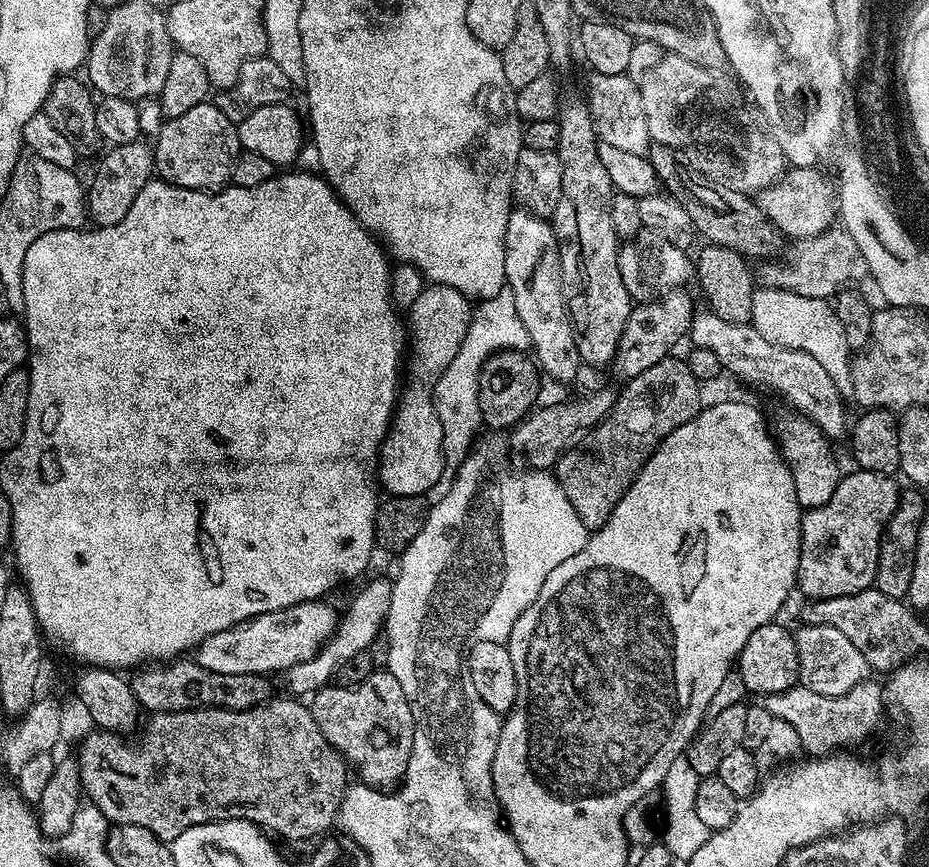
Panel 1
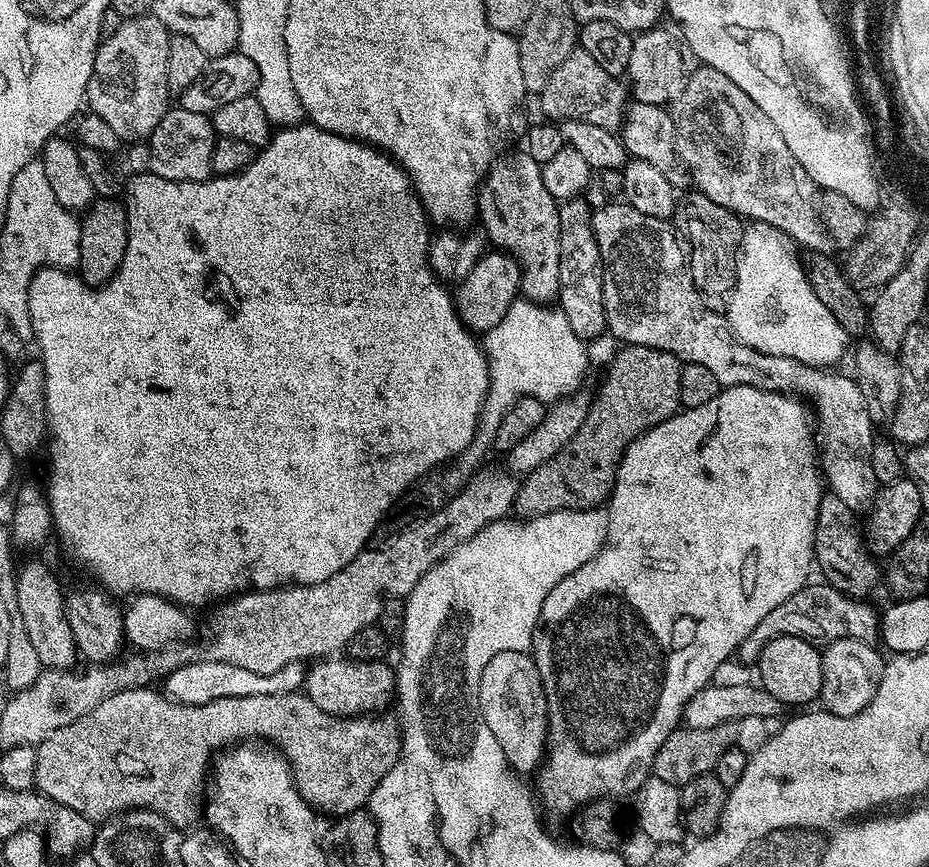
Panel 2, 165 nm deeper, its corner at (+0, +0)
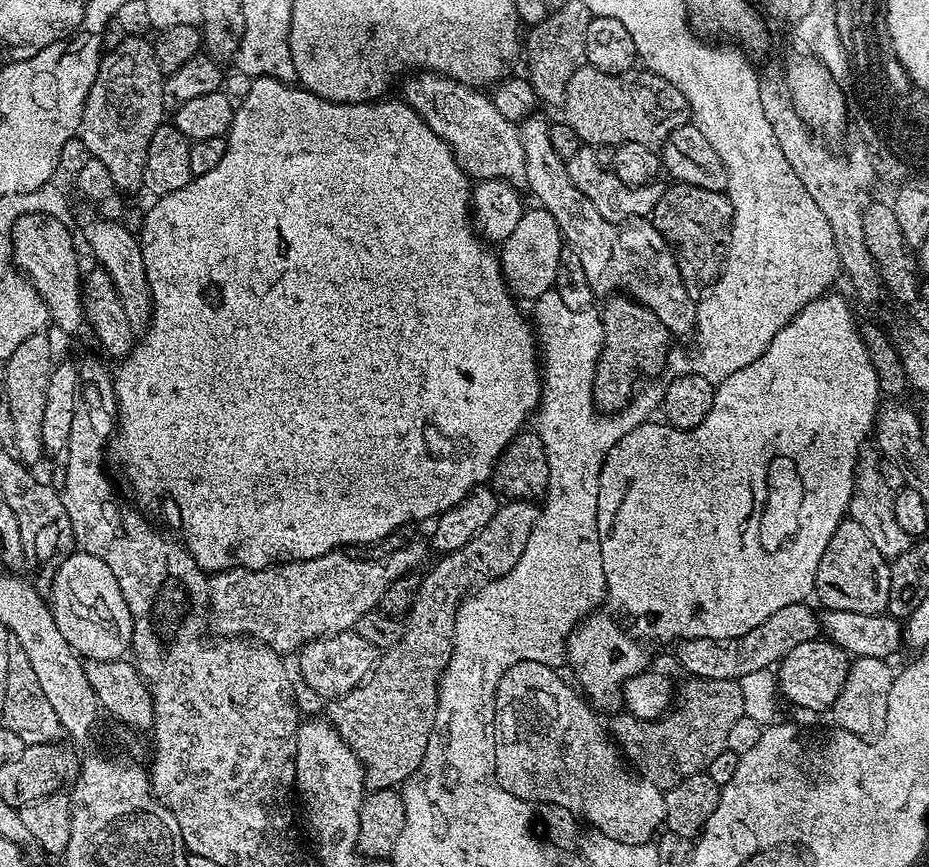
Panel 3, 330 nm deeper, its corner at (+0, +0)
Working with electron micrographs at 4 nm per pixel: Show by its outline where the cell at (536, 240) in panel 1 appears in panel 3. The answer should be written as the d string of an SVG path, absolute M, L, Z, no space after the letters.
M427 70L417 71L408 78L404 84L403 103L409 104L424 119L426 126L430 126L430 130L434 130L434 134L442 138L442 142L450 148L458 166L467 176L476 182L524 180L526 162L520 131L515 123L498 112L487 95L483 96L483 91Z

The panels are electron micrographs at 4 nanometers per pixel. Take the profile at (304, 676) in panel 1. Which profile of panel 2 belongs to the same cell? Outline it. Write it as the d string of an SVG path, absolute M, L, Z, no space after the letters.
M192 660L176 668L162 681L163 691L171 700L186 706L206 706L206 702L218 702L218 698L254 698L254 694L286 694L303 689L306 679L306 668L297 662L290 666L282 666L282 670L274 670L274 674L254 674L254 670L246 670L243 666L230 666L230 662L217 660Z

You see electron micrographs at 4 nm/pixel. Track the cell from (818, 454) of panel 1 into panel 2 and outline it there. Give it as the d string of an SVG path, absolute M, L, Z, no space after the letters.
M825 491L824 497L818 502L818 522L814 530L814 564L821 572L823 583L838 589L842 594L857 598L868 598L876 588L876 583L881 583L882 568L868 551L865 533L862 524L856 521L857 509L846 506L838 494Z

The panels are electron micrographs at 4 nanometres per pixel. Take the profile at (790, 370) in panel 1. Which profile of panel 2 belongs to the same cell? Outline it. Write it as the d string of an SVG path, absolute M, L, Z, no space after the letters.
M608 202L605 208L597 207L593 211L592 229L604 271L602 302L606 310L607 335L621 340L619 343L624 346L650 346L654 350L666 350L674 354L684 364L706 366L706 370L710 370L710 374L718 378L721 386L754 386L763 392L783 392L803 398L814 413L814 435L818 441L818 459L827 491L838 494L838 498L846 502L846 506L857 510L867 509L876 499L878 491L874 466L870 463L874 425L867 414L866 401L853 377L848 374L839 376L836 370L815 368L794 358L767 356L740 343L732 335L727 319L717 309L706 307L697 294L692 274L688 271L685 245L668 220L650 218L627 202Z

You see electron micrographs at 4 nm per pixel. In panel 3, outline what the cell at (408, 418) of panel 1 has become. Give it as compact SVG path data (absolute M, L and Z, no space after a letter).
M529 207L522 213L514 232L498 248L500 269L504 272L509 292L521 301L535 302L542 294L553 291L558 266L565 252L564 235L558 230L558 222L554 222L553 216L545 208Z

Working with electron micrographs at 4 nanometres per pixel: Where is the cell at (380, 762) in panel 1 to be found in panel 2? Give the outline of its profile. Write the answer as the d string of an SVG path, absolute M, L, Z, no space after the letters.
M320 658L307 669L306 679L303 691L322 710L331 716L362 716L365 714L376 714L388 703L393 703L394 693L396 691L396 674L393 665L384 660L375 660L374 662L358 662L347 658Z

